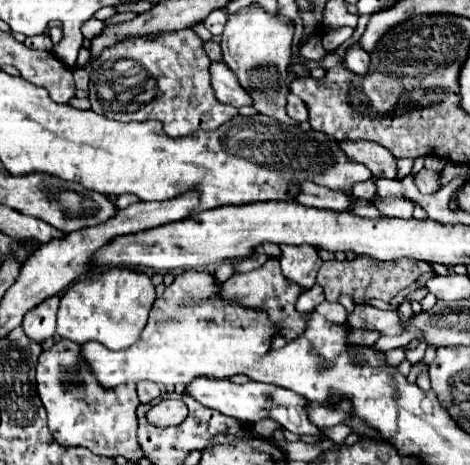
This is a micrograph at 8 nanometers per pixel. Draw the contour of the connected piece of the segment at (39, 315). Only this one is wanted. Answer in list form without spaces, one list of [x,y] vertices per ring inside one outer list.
[[[52,296],[46,298],[42,304],[38,304],[36,308],[32,308],[26,316],[24,316],[24,332],[34,338],[36,342],[42,342],[50,336],[54,336],[56,332],[56,310],[58,310],[58,302],[60,296]]]

